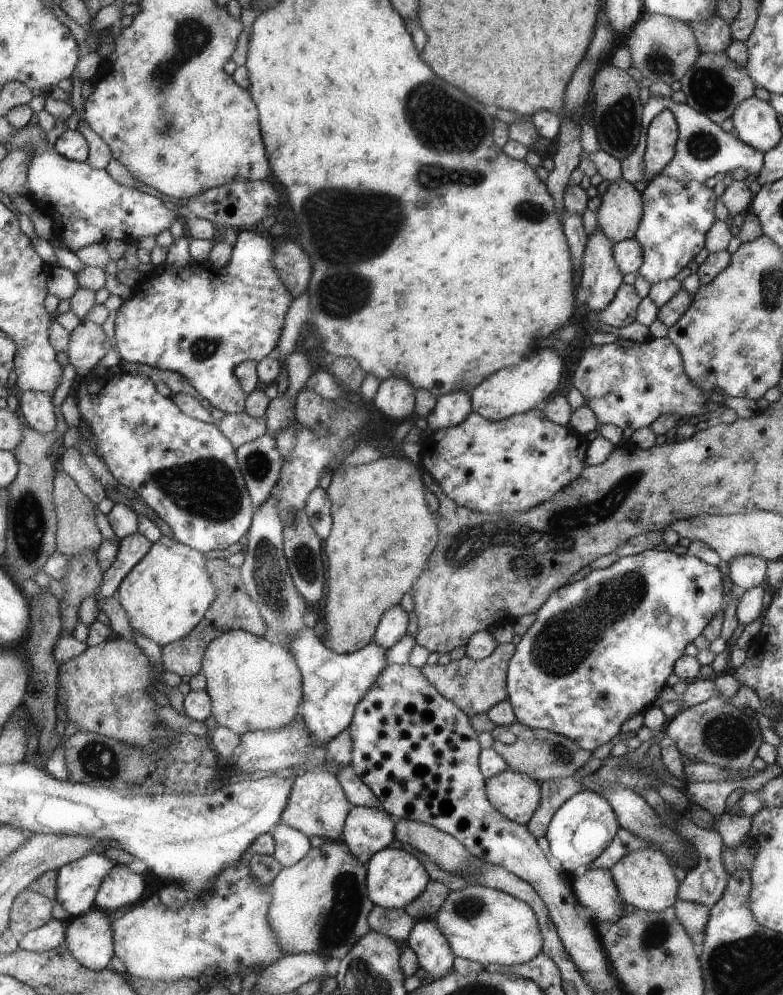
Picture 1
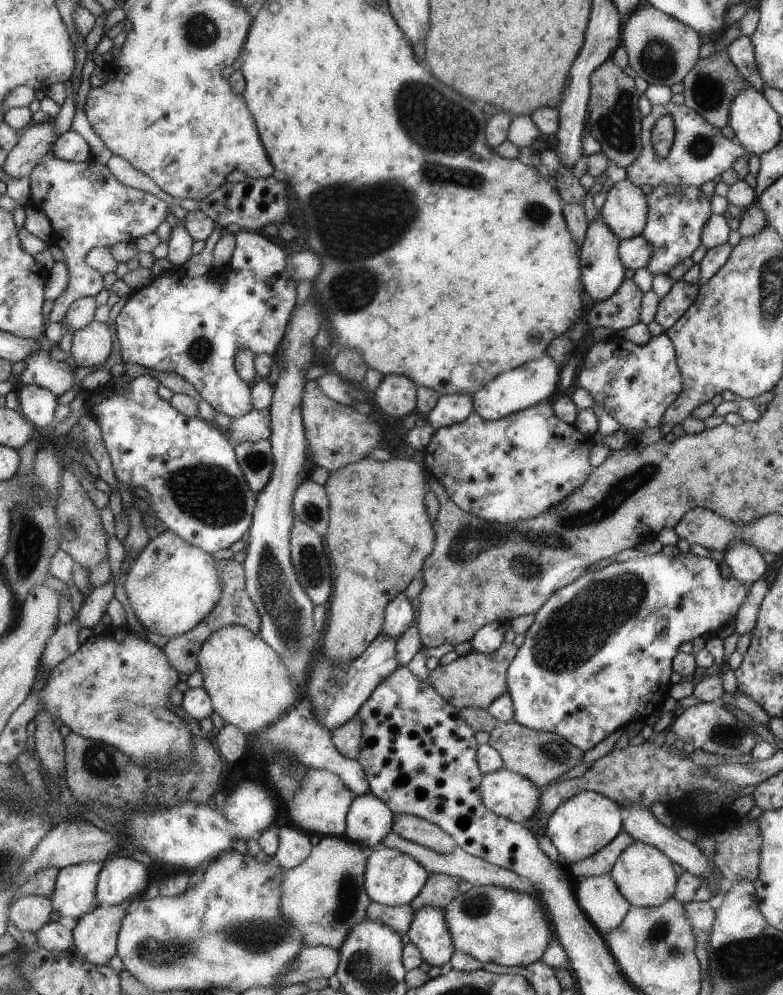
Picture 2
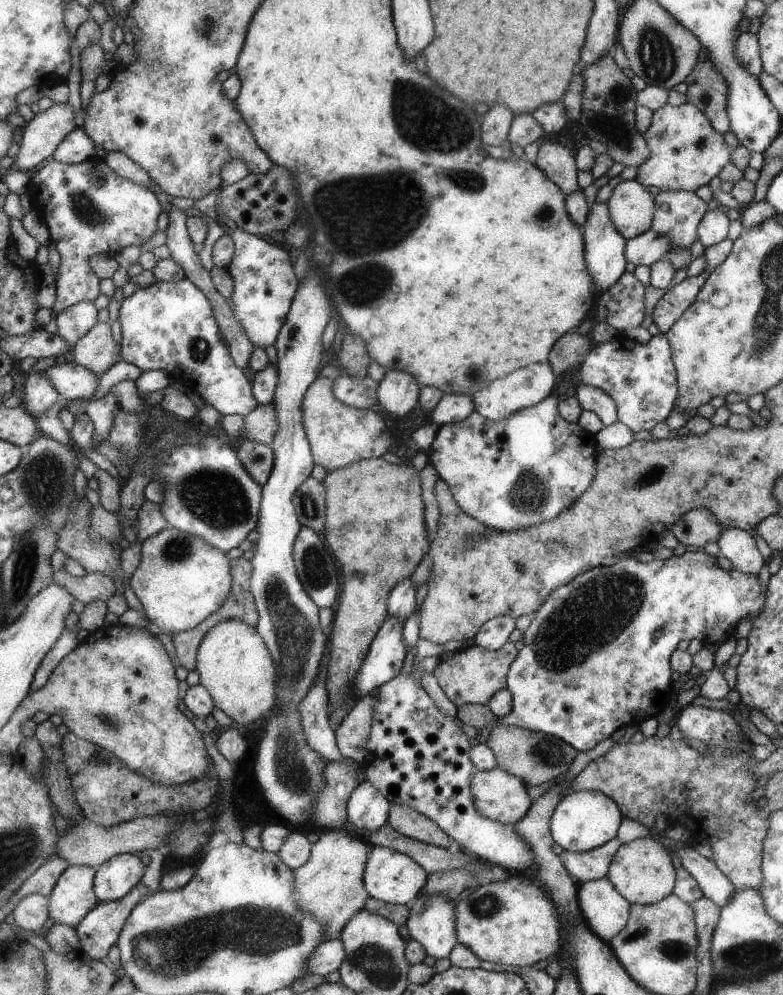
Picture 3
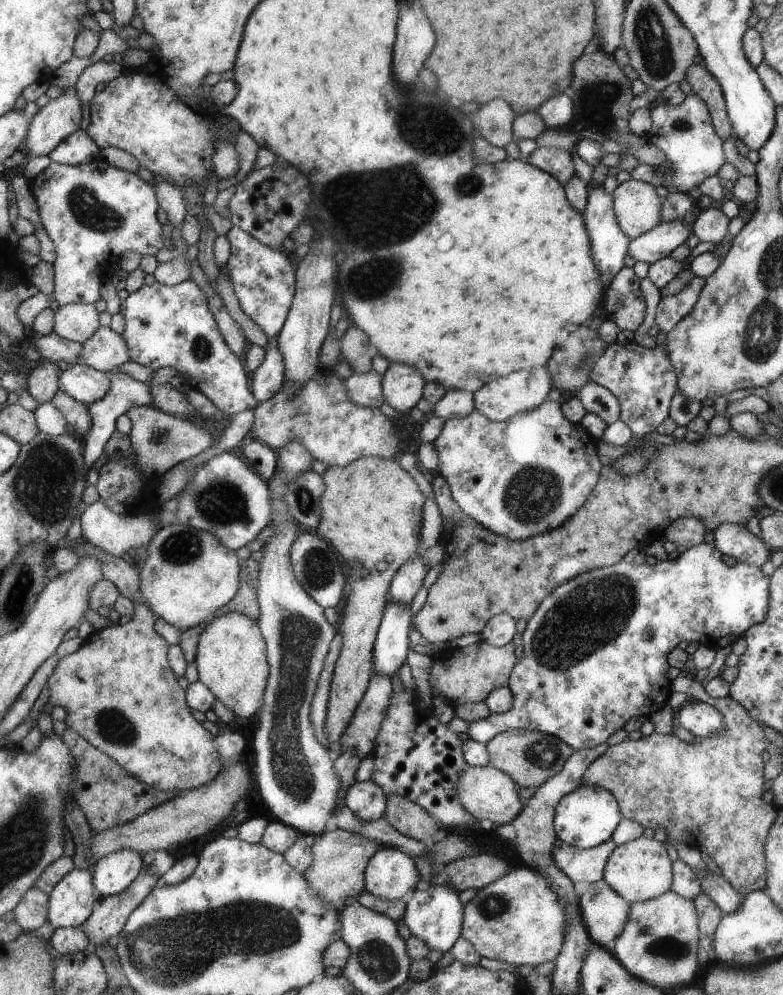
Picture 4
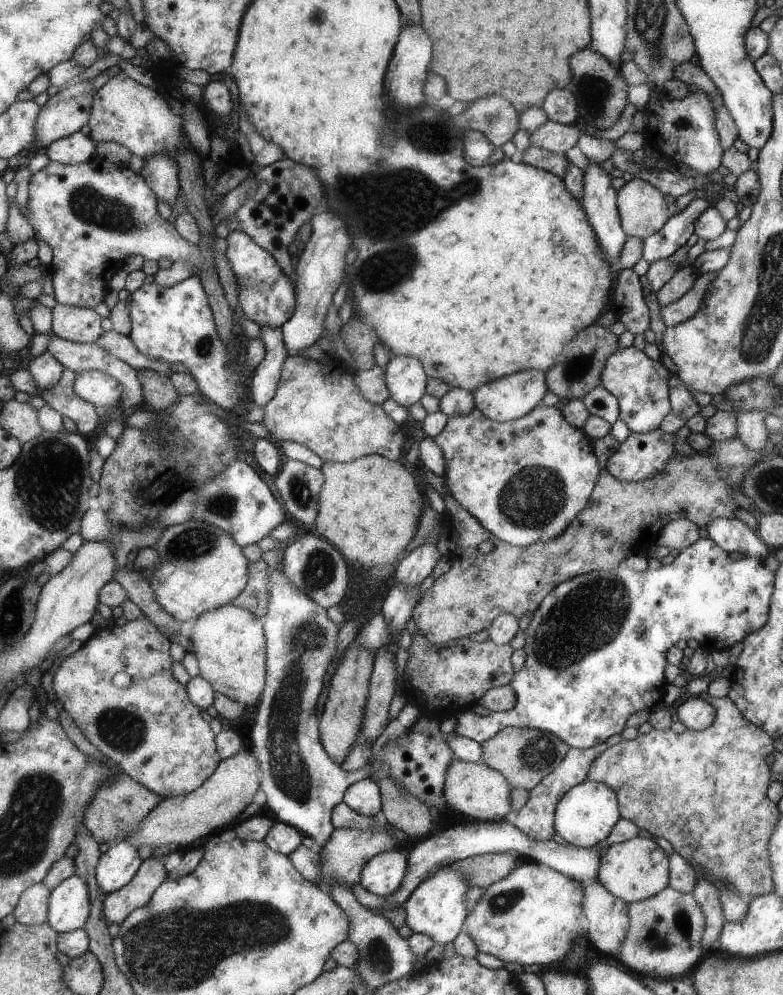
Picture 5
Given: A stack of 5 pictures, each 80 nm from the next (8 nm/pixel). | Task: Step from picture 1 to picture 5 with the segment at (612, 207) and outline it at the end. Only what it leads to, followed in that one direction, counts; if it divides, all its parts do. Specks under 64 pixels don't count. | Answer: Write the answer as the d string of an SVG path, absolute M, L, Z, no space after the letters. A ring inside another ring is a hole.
M635 177L617 190L617 204L622 230L631 238L651 237L673 215L657 188Z

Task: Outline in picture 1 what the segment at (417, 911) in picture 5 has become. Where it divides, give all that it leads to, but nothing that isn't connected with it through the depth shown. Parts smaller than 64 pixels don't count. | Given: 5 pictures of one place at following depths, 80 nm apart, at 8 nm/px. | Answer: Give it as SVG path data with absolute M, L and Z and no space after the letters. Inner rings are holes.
M433 917L413 923L407 938L407 946L415 953L419 968L438 979L452 970L454 951Z

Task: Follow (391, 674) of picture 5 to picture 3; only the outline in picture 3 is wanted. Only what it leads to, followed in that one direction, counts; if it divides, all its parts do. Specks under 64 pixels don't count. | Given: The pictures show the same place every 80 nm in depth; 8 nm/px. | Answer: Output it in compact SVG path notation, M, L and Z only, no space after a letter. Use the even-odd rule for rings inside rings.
M377 689L371 690L371 694L367 694L365 698L359 698L359 702L347 712L343 721L333 728L338 750L343 758L353 761L357 766L362 765L367 754L365 740L369 736L375 694Z

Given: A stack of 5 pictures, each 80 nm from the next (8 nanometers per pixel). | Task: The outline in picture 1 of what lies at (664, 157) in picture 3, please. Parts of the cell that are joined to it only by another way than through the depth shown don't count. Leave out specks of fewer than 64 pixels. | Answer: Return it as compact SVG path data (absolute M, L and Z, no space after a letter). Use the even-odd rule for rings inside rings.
M649 96L647 102L642 106L640 120L640 135L634 151L626 158L620 160L622 173L620 178L631 184L642 185L650 180L644 180L644 154L646 149L647 129L653 117L662 110L670 110L675 117L677 125L677 136L674 144L674 153L671 160L660 170L659 175L672 178L675 181L697 181L703 183L707 178L729 173L733 169L744 168L748 174L757 176L761 173L765 154L761 151L747 146L747 143L739 140L735 134L724 132L717 123L711 122L707 115L687 106L687 103L675 103L670 98Z

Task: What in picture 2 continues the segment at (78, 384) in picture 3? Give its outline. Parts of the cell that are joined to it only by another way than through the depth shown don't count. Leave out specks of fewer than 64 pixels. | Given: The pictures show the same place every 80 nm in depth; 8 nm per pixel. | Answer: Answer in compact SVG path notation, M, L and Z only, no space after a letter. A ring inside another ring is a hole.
M39 350L25 358L25 370L20 379L24 386L43 386L60 397L75 386L75 370L68 366L67 362L53 360L49 354L50 350Z

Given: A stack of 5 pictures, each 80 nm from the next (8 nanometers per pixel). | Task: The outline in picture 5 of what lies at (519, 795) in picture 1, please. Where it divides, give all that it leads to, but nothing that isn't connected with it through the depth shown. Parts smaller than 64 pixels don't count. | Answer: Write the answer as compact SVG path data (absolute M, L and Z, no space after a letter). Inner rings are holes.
M454 760L447 771L444 785L447 806L467 818L481 822L499 822L504 819L505 815L511 811L508 802L510 790L510 784L507 783L505 776L480 761L469 763Z

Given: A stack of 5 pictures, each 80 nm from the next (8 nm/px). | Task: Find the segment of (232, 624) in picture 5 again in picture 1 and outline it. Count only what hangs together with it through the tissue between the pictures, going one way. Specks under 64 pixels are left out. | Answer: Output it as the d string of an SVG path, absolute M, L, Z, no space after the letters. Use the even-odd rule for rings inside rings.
M233 629L221 634L208 647L203 657L202 672L208 678L207 692L212 698L212 715L219 724L240 736L247 731L278 729L287 726L299 713L302 698L302 675L289 652L283 647L250 632Z

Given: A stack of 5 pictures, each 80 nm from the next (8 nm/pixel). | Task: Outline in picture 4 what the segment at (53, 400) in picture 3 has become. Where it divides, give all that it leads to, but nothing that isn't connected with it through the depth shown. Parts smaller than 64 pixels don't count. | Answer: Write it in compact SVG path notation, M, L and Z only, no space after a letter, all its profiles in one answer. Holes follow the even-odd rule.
M41 357L37 367L31 372L28 380L28 392L40 404L52 402L60 390L61 370L54 361Z

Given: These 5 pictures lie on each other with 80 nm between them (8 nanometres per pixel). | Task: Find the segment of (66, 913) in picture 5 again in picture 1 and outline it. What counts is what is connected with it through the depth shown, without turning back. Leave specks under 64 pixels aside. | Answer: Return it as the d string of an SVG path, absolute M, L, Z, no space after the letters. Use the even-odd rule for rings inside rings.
M91 853L59 870L57 902L69 914L69 919L95 907L100 886L115 865L118 864L104 853Z

